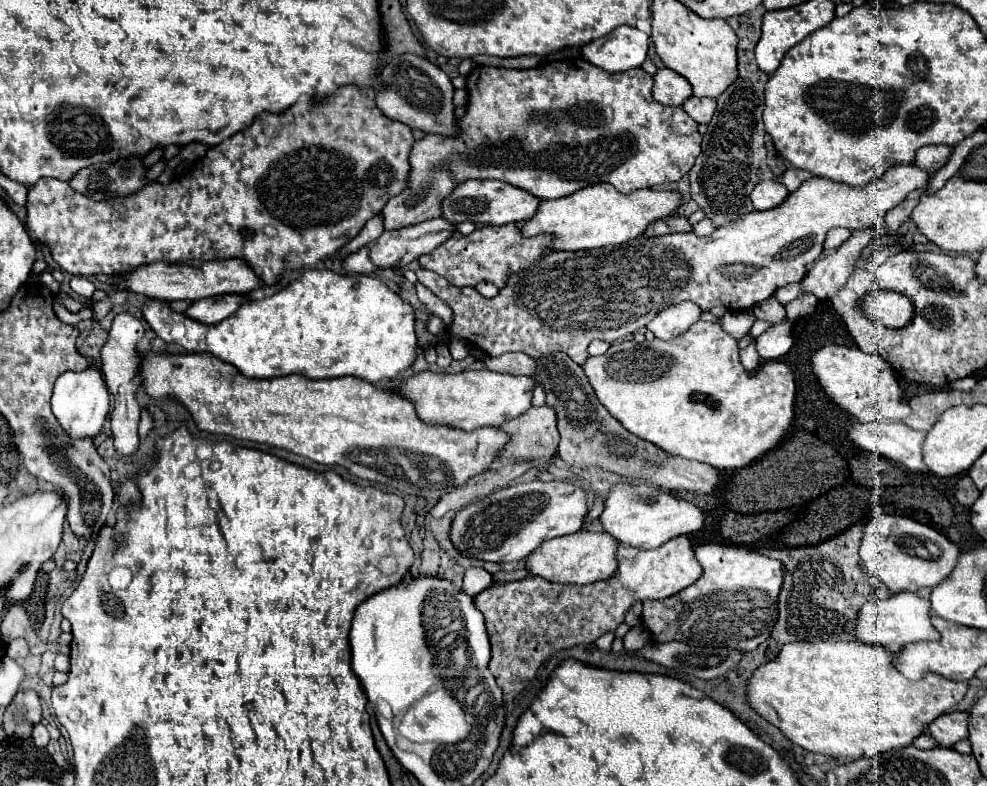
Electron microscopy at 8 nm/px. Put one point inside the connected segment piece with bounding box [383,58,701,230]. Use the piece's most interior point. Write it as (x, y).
(554, 129)

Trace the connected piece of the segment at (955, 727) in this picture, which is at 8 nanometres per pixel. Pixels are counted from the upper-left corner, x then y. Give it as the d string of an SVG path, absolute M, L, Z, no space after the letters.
M949 712L931 722L929 734L933 740L945 748L953 748L959 740L969 736L969 714L967 712Z

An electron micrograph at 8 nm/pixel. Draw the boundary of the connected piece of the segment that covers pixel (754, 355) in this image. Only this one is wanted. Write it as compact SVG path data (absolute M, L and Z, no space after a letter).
M755 338L752 339L750 345L741 350L740 360L746 370L757 370L760 365L761 358L756 350Z

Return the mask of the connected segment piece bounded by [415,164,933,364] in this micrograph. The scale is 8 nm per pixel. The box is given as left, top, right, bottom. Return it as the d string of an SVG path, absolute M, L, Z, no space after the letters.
M917 164L893 166L893 170L887 170L875 182L859 188L845 186L843 182L833 182L831 178L813 176L803 182L797 192L791 192L781 206L765 212L755 210L751 214L745 214L737 222L717 228L709 238L697 238L693 232L667 234L659 238L641 236L635 242L627 242L617 248L609 246L579 252L549 252L545 260L509 278L509 284L491 300L485 300L475 288L457 288L431 270L419 268L415 274L425 288L429 288L453 310L451 332L471 346L481 348L489 356L523 352L531 358L541 358L559 350L577 364L583 364L589 358L587 346L591 340L599 338L605 342L613 342L627 334L633 334L645 328L649 320L657 316L657 312L665 310L665 306L689 300L701 306L701 310L709 310L713 306L723 306L727 310L745 310L755 306L757 302L767 300L779 288L805 278L809 266L815 264L815 260L823 252L823 240L831 228L859 230L883 224L885 214L891 208L899 206L907 194L927 186L931 176L933 174L919 168Z

